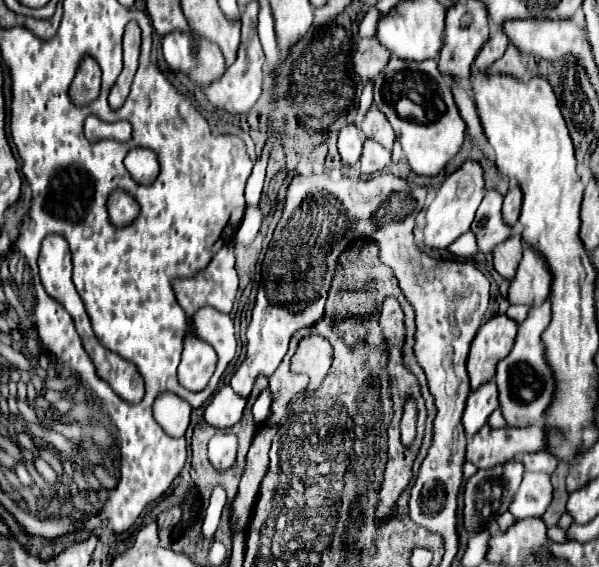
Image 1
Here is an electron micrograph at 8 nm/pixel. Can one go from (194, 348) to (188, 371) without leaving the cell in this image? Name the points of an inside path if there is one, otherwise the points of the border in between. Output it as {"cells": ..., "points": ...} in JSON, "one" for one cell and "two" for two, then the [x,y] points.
{"cells":"one","points":[[186,360]]}

